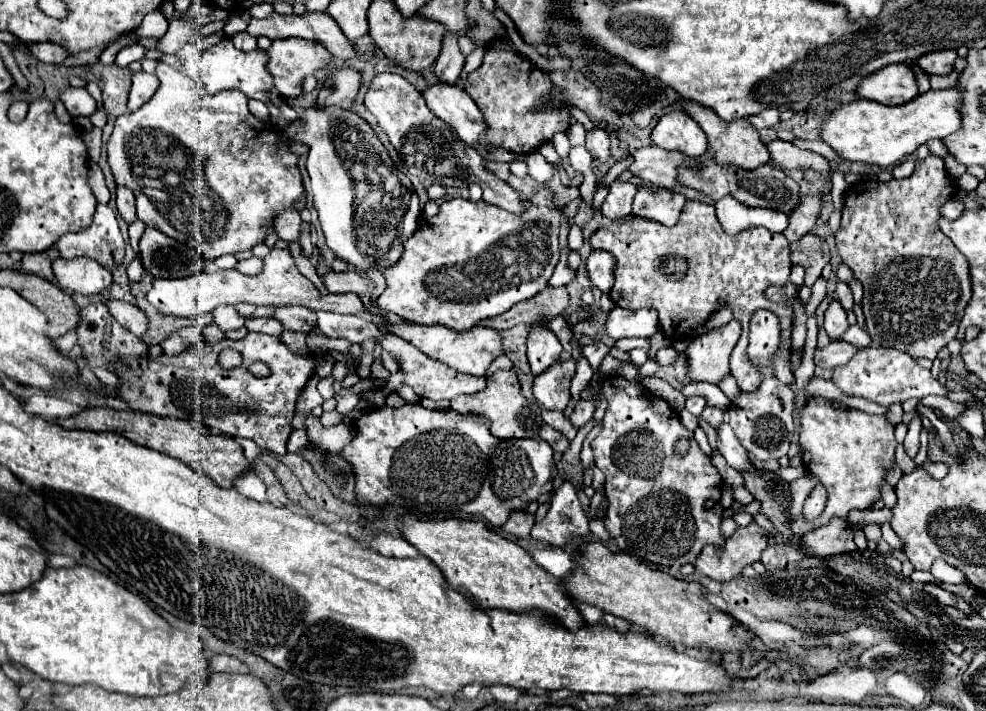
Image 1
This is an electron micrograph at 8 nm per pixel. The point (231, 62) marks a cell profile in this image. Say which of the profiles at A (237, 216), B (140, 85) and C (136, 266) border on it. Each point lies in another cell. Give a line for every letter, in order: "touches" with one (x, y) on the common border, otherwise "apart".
A: touches (227, 90)
B: apart
C: apart

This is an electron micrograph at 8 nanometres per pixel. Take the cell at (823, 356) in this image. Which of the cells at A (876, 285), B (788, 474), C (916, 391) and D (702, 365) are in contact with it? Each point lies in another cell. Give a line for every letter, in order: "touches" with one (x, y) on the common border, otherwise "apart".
A: apart
B: apart
C: touches (847, 362)
D: apart

